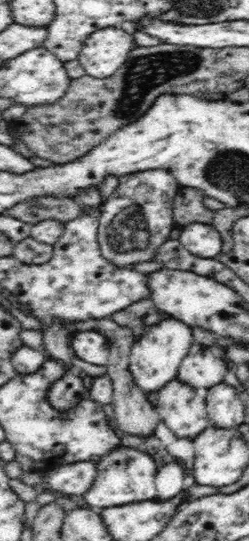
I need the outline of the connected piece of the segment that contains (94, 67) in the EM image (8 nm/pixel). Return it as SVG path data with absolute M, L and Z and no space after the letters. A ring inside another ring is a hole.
M119 25L105 27L104 29L94 31L88 36L84 45L78 53L78 60L86 71L86 74L95 78L108 78L114 75L116 71L127 61L128 53L134 49L132 35L122 31Z

